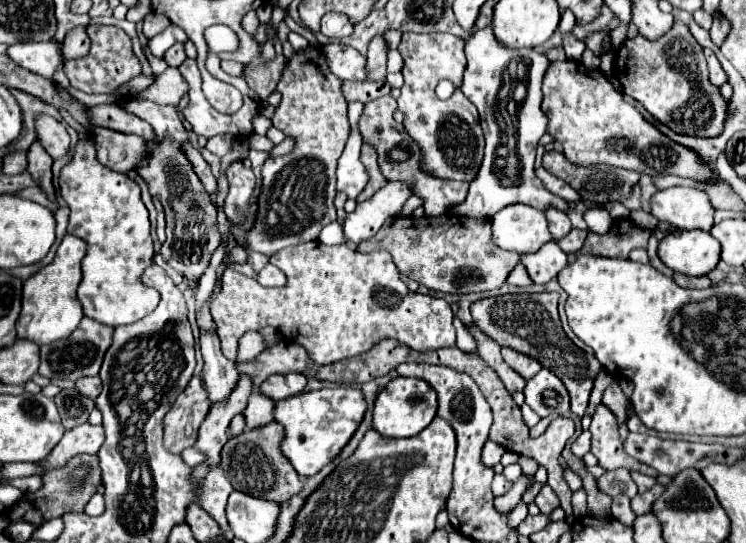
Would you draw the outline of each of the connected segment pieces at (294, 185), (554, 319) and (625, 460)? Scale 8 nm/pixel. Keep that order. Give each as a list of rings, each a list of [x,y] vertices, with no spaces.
[[[320,46],[294,52],[276,90],[282,94],[282,102],[272,116],[274,128],[294,138],[296,144],[292,152],[270,158],[262,166],[258,220],[248,234],[246,248],[266,256],[276,254],[284,246],[318,240],[320,230],[336,220],[336,164],[350,134],[342,80],[328,70],[328,60]]]
[[[542,292],[542,294],[504,294],[496,298],[484,298],[470,306],[472,320],[480,326],[484,334],[496,340],[500,346],[514,348],[526,356],[536,358],[544,368],[552,370],[568,388],[572,412],[584,416],[588,406],[588,396],[592,390],[592,382],[596,374],[602,370],[600,362],[572,344],[572,340],[564,334],[560,318],[558,318],[558,294]]]
[[[600,404],[596,408],[596,412],[592,416],[590,432],[592,432],[592,454],[598,458],[598,462],[604,470],[626,468],[630,472],[642,472],[652,478],[658,476],[658,472],[654,468],[648,468],[640,462],[636,462],[634,458],[630,458],[624,452],[622,440],[618,436],[616,418],[614,418],[614,414],[610,414],[610,410],[606,406]]]

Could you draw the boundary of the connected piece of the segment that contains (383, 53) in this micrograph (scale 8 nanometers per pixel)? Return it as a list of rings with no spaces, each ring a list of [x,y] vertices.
[[[382,34],[374,36],[368,44],[368,78],[382,80],[386,78],[386,60],[388,60],[388,46]]]

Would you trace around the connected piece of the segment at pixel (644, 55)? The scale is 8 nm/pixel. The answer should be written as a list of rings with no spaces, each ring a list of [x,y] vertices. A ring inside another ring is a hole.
[[[674,20],[674,26],[654,42],[642,34],[628,38],[616,50],[614,76],[620,80],[626,96],[640,102],[660,124],[666,124],[674,132],[700,138],[722,134],[728,104],[718,88],[710,84],[702,46],[684,22]]]

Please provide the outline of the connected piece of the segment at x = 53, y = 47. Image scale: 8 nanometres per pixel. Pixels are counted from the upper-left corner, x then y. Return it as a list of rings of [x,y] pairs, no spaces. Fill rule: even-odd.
[[[50,40],[50,42],[26,42],[26,44],[16,44],[6,50],[6,54],[22,68],[36,72],[44,78],[52,78],[56,66],[62,60],[62,50],[60,46]]]

